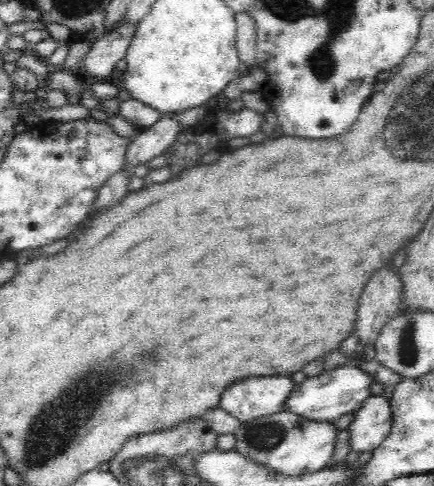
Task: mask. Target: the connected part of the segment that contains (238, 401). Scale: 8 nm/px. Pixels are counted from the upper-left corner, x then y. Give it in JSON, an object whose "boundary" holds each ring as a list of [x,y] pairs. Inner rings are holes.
{"boundary":[[[261,376],[237,381],[221,396],[220,407],[242,423],[284,409],[297,385],[291,376]]]}

